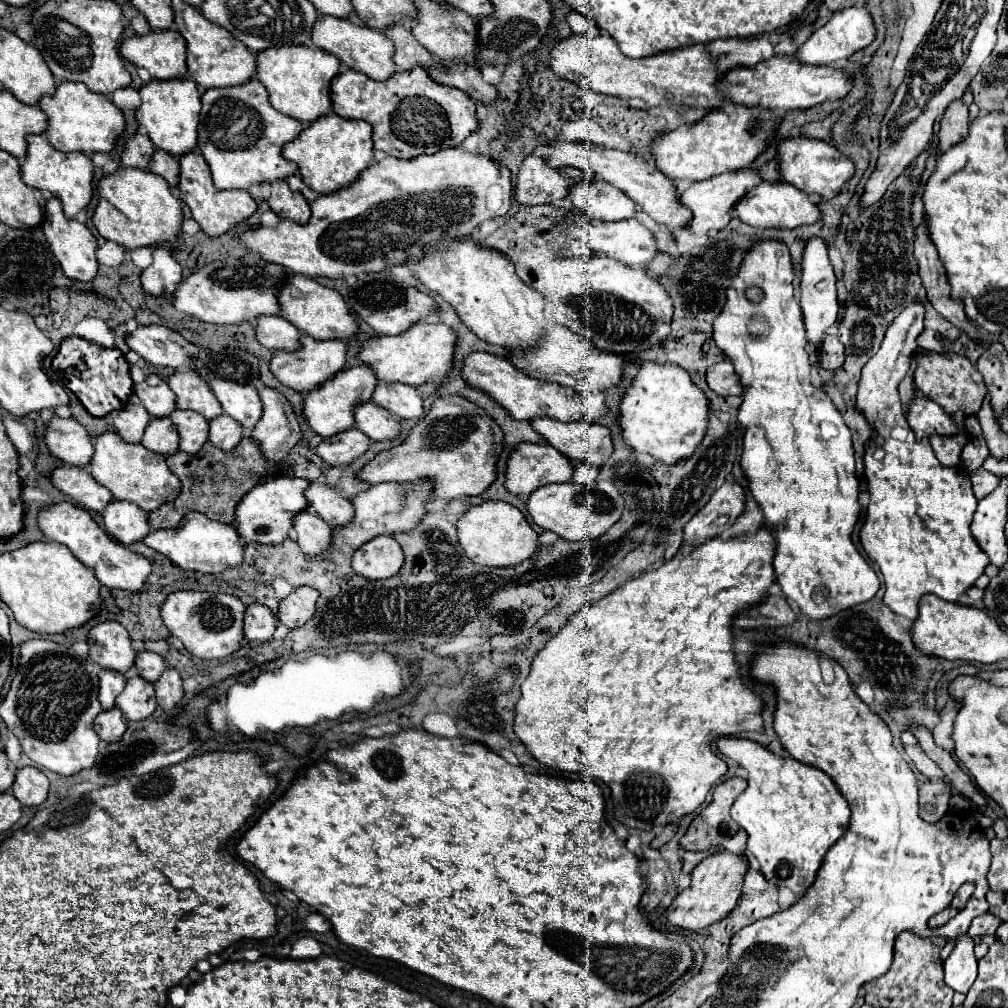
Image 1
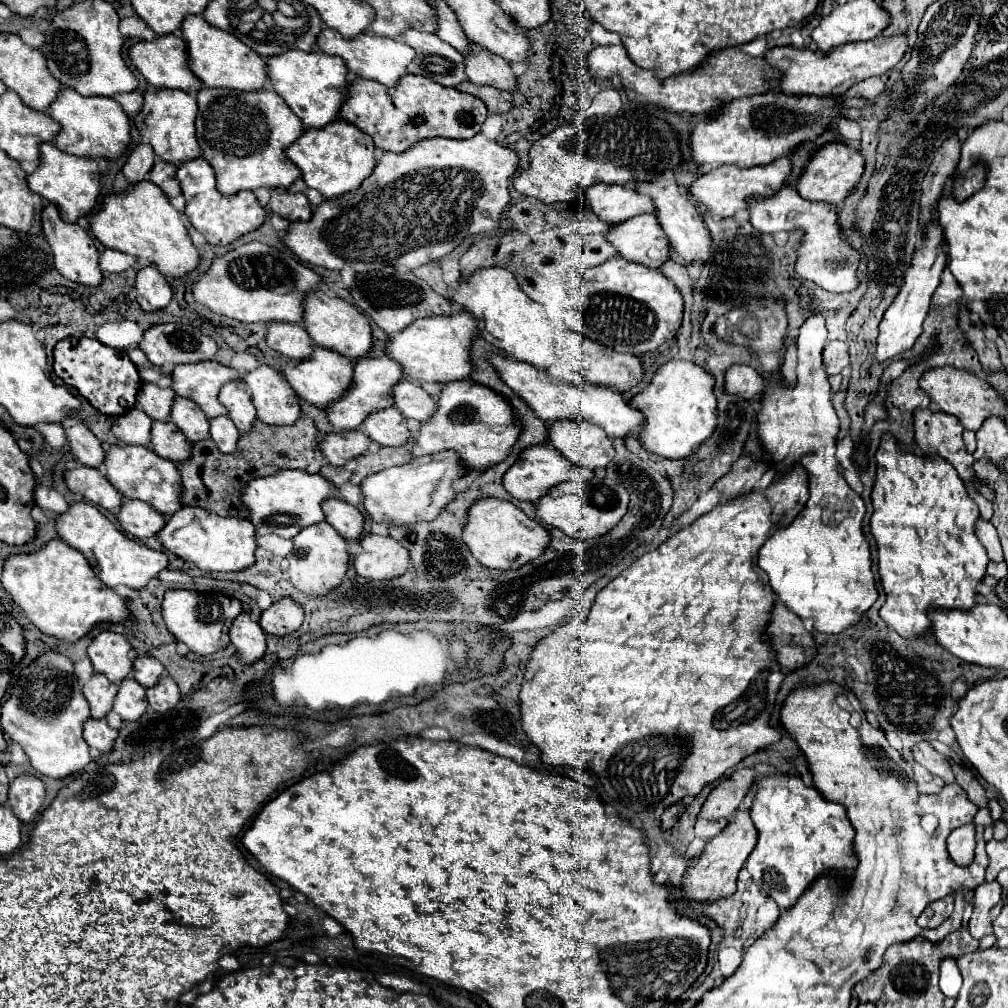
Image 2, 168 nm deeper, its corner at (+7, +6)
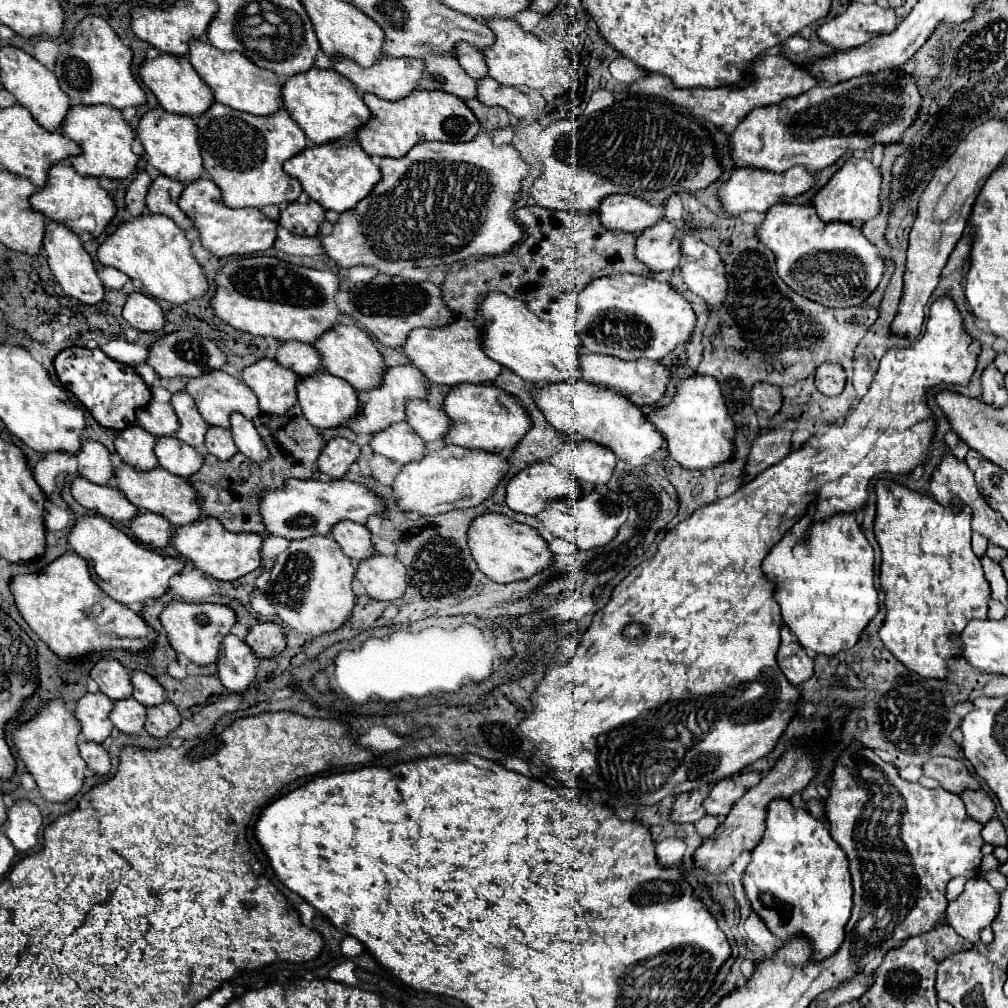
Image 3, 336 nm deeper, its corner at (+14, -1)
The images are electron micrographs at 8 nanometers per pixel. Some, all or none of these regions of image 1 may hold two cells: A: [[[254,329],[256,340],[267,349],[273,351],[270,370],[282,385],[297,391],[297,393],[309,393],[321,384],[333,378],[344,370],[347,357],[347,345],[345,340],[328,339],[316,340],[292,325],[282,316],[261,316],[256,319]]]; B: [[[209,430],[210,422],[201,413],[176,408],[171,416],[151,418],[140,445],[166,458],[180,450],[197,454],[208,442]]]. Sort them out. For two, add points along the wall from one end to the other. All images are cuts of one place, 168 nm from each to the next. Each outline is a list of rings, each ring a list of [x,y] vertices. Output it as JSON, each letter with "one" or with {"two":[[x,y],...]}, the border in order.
{"A":{"two":[[302,334],[299,339],[301,346],[297,350],[287,352],[275,349],[273,351]]},"B":{"two":[[170,416],[169,418],[175,425],[178,433],[179,450]]}}

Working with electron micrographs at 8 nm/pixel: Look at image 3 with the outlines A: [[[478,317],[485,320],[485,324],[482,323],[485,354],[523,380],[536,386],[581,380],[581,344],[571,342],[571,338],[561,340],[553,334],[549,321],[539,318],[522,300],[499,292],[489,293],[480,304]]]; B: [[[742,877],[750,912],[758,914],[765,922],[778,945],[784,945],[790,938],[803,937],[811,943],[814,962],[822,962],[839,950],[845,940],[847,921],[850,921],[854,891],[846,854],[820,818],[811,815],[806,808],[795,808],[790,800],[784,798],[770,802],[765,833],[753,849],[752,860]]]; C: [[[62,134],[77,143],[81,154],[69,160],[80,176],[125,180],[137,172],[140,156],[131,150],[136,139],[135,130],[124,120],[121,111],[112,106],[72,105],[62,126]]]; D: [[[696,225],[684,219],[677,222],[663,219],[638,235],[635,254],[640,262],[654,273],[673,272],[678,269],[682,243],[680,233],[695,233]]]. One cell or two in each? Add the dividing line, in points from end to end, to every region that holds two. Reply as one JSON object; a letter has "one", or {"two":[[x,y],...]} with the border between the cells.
{"A":"one","B":"one","C":"one","D":"one"}

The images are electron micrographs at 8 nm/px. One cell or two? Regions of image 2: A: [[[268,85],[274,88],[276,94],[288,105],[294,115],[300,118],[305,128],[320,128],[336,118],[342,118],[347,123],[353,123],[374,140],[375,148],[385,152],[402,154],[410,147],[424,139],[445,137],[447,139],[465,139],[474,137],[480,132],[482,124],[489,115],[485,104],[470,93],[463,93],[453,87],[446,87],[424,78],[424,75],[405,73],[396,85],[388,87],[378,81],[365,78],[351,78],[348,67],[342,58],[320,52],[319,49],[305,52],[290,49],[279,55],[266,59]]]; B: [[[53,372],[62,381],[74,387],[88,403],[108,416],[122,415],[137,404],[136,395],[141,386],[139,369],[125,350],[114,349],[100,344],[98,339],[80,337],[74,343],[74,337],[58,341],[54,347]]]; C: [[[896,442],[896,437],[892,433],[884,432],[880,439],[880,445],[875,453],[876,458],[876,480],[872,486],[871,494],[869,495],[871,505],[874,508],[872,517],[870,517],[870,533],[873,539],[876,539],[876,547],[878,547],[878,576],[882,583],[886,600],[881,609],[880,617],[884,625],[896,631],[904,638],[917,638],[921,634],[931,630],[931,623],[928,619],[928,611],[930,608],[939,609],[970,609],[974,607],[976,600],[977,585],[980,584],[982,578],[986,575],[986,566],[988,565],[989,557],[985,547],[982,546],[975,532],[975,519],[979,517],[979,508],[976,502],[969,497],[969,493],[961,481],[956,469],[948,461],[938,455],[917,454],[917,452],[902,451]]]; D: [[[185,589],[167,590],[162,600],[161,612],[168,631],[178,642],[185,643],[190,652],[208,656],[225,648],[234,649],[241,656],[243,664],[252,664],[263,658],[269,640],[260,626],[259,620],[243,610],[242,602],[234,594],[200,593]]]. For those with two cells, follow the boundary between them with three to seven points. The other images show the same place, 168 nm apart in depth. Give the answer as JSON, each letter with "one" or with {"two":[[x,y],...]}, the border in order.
{"A":{"two":[[351,78],[346,86],[346,96],[339,106],[339,117]]},"B":"one","C":"one","D":{"two":[[243,610],[232,621],[228,629],[227,635],[232,646]]}}

